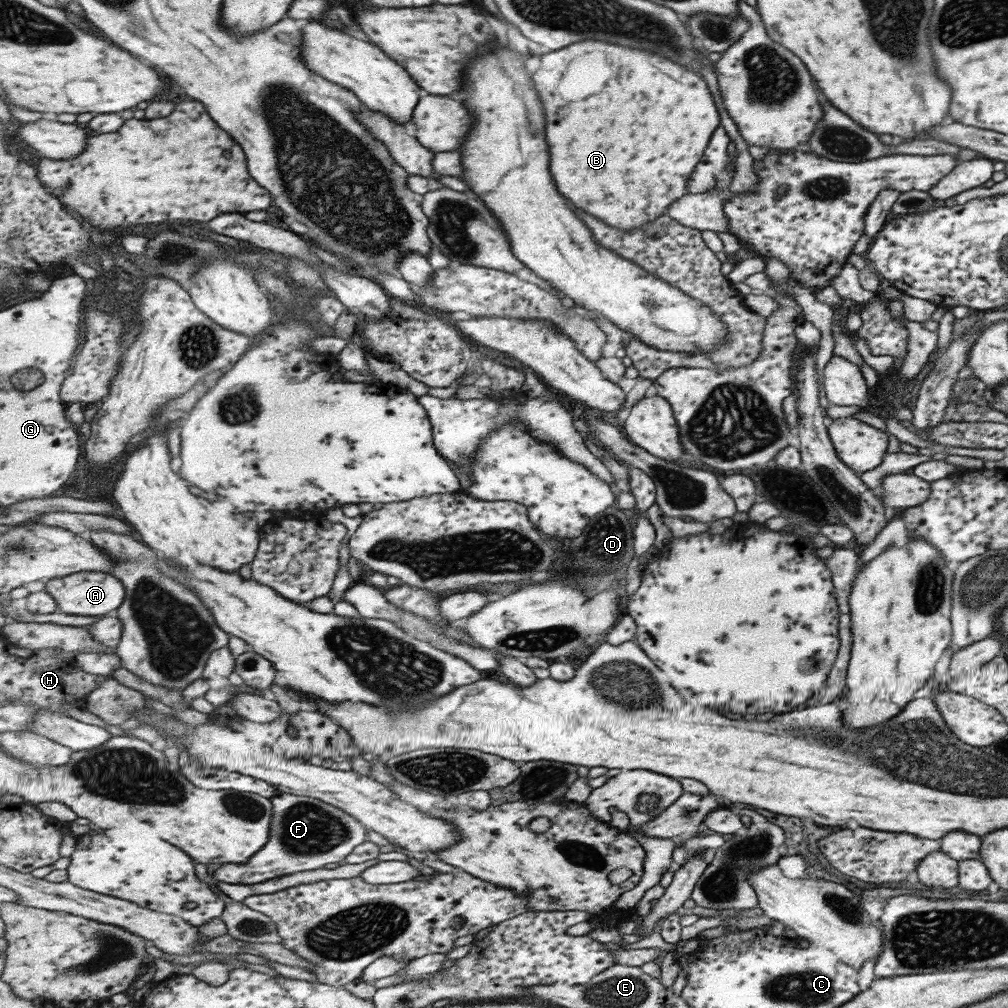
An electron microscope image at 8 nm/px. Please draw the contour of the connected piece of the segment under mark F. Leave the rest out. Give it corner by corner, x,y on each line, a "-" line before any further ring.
281,793
272,798
272,803
273,828
268,843
247,863
220,865
213,874
217,881
259,884
296,872
325,868
327,864
347,860
357,846
367,841
367,830
356,817
325,801

